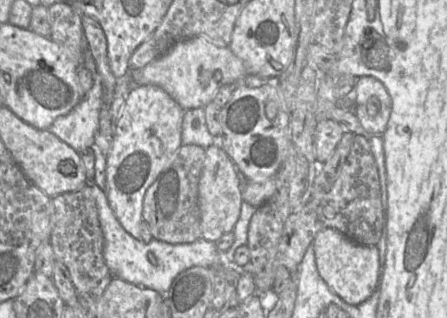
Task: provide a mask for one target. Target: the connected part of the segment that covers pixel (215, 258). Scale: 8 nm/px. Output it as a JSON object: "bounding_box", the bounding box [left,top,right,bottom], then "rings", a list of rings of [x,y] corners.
{"bounding_box":[90,181,256,294],"rings":[[[93,181],[90,182],[92,196],[98,208],[98,217],[104,237],[103,257],[105,264],[109,268],[113,277],[118,277],[126,282],[137,286],[143,286],[166,294],[173,280],[182,271],[193,266],[215,267],[221,263],[235,263],[234,254],[238,247],[247,245],[249,222],[256,207],[242,202],[240,215],[233,229],[234,241],[231,247],[221,253],[216,247],[216,243],[199,238],[192,243],[169,244],[153,239],[149,243],[133,238],[127,233],[119,223],[112,211],[106,193],[101,190]]]}

